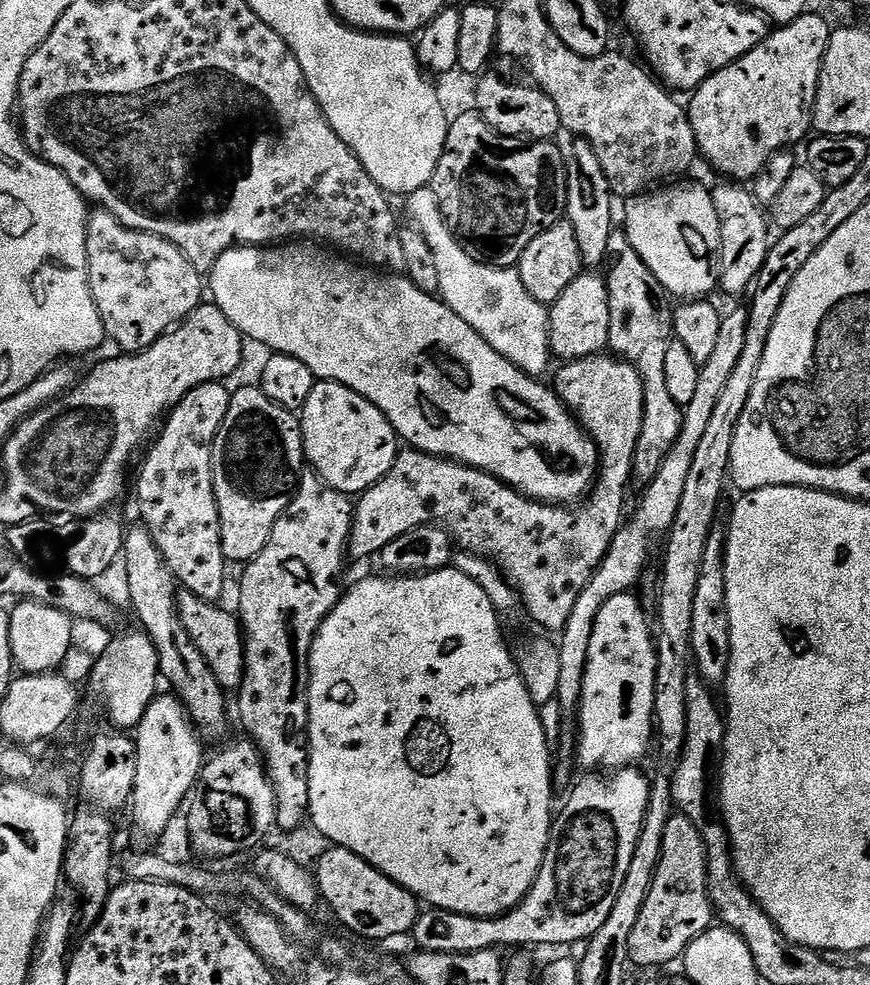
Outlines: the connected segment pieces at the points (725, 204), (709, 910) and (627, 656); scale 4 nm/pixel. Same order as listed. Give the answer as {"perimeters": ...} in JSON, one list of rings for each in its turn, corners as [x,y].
{"perimeters":[[[[720,182],[717,188],[711,189],[712,205],[718,214],[718,222],[720,223],[720,258],[718,261],[718,284],[728,296],[740,296],[749,291],[753,287],[754,281],[758,273],[762,270],[762,266],[768,257],[768,249],[770,247],[770,235],[768,236],[768,228],[770,229],[770,220],[766,215],[765,209],[756,201],[755,196],[747,187],[741,186],[736,182]]],[[[673,814],[666,822],[666,834],[662,838],[662,858],[658,858],[658,870],[654,882],[650,882],[650,894],[646,894],[646,903],[638,922],[634,922],[634,934],[628,939],[628,958],[633,965],[640,968],[660,968],[663,964],[672,964],[683,957],[685,950],[702,935],[706,929],[713,927],[714,909],[708,897],[708,875],[706,874],[706,850],[698,834],[698,826],[690,818]]],[[[623,592],[602,610],[594,622],[594,634],[590,637],[590,652],[586,662],[586,674],[582,678],[582,690],[578,715],[580,736],[575,737],[575,759],[584,770],[619,770],[639,765],[640,759],[654,744],[654,682],[656,681],[656,641],[653,629],[648,629],[650,616],[635,600],[632,592]]]]}

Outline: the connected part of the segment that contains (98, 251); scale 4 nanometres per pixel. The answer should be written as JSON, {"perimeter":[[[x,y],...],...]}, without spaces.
{"perimeter":[[[96,210],[89,215],[86,230],[86,262],[88,263],[88,281],[90,294],[98,306],[104,335],[124,350],[128,340],[151,342],[157,336],[165,336],[176,325],[181,324],[206,296],[206,280],[201,272],[194,270],[178,246],[169,240],[158,238],[138,230],[130,230],[118,222],[112,214]]]}

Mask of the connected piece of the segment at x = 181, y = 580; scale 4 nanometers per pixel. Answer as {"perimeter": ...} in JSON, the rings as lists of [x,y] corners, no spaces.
{"perimeter":[[[220,382],[198,386],[167,413],[159,429],[160,437],[158,432],[151,441],[152,449],[150,444],[136,480],[136,500],[140,503],[143,527],[148,529],[177,585],[209,602],[221,599],[226,567],[212,477],[214,438],[226,418],[232,397],[232,392],[224,387]]]}

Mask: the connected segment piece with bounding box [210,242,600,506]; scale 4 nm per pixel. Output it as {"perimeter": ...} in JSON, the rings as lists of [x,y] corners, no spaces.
{"perimeter":[[[288,242],[283,246],[230,248],[219,256],[212,267],[210,300],[211,303],[220,307],[222,314],[226,314],[229,322],[240,331],[241,337],[249,341],[250,339],[257,340],[258,343],[272,348],[268,350],[273,353],[293,356],[298,358],[298,362],[306,362],[306,366],[310,366],[317,380],[333,380],[362,394],[362,398],[366,398],[374,406],[378,406],[378,410],[382,410],[390,426],[394,426],[397,437],[403,443],[405,440],[408,443],[405,445],[409,449],[425,452],[431,456],[443,456],[446,460],[456,460],[459,464],[468,465],[469,468],[480,468],[486,474],[501,480],[503,484],[510,485],[514,491],[529,496],[531,500],[542,500],[546,504],[557,506],[571,505],[573,503],[571,500],[583,501],[591,493],[598,479],[600,454],[596,444],[580,427],[579,421],[568,408],[556,397],[555,391],[537,377],[527,376],[521,368],[514,366],[514,362],[502,358],[502,354],[498,354],[494,346],[490,346],[473,328],[466,326],[466,322],[462,322],[462,318],[458,318],[458,314],[454,314],[454,310],[450,310],[450,306],[446,306],[443,300],[431,292],[418,290],[418,286],[414,286],[414,282],[410,282],[403,274],[385,274],[383,271],[361,266],[335,251],[325,250],[312,242]]]}

